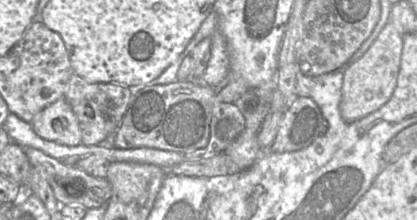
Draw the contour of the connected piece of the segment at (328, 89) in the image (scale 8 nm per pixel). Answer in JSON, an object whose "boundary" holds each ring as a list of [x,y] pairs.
{"boundary":[[[339,68],[315,77],[301,75],[298,71],[297,77],[297,96],[310,97],[320,108],[323,117],[328,123],[330,132],[337,135],[338,133],[356,132],[361,129],[357,128],[356,121],[348,123],[343,120],[340,114],[339,105],[342,96],[343,69],[344,68]]]}

